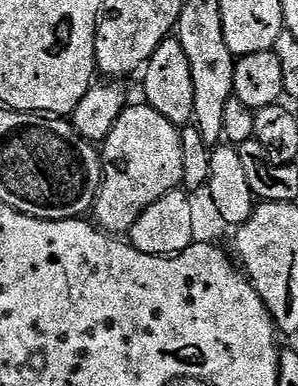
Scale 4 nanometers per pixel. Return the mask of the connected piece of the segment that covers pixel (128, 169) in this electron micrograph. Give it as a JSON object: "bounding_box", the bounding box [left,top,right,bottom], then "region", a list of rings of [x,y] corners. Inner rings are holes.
{"bounding_box":[92,104,184,235],"region":[[[131,104],[116,119],[112,131],[101,142],[102,189],[92,208],[92,217],[111,235],[129,234],[130,228],[152,203],[182,185],[184,147],[179,126],[173,125],[150,105]]]}

